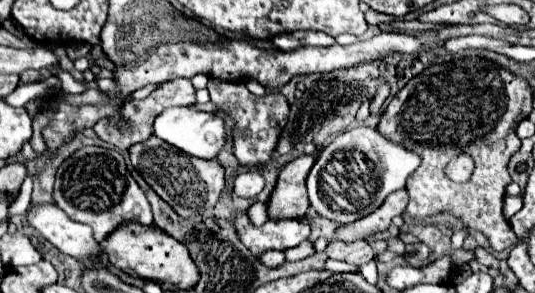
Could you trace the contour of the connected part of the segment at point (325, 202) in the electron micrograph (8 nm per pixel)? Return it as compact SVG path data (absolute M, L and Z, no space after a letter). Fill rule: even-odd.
M359 126L359 128L347 130L321 150L315 166L311 168L311 174L307 176L309 202L317 214L329 220L335 220L341 224L361 220L363 216L377 210L391 192L405 188L407 178L419 168L419 164L421 164L421 158L415 152L407 150L397 142L383 138L377 132L377 128ZM325 172L329 176L335 176L341 188L353 200L341 200L341 194L333 194L333 188L329 188L329 184L323 178Z

